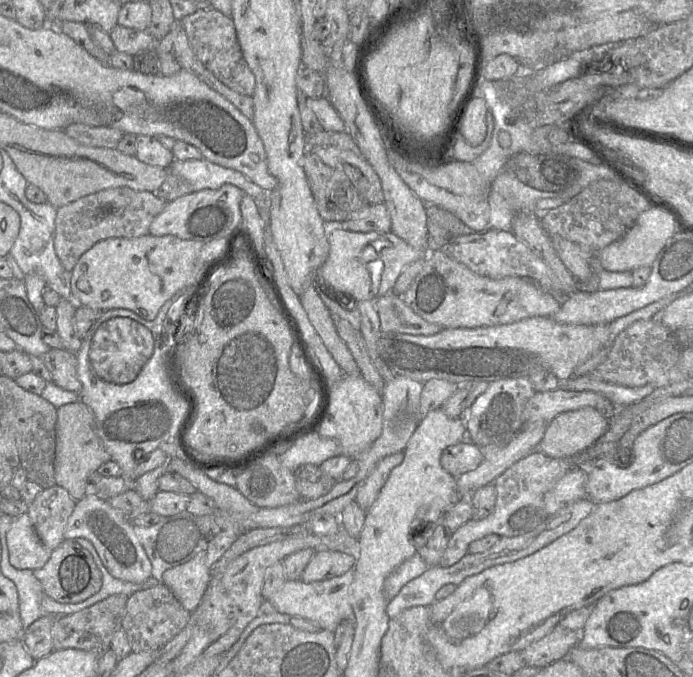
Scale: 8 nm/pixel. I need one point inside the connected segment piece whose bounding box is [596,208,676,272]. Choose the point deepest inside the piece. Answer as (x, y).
(639, 247)

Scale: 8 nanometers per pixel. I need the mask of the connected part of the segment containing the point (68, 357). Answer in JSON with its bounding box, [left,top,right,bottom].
[41,348,82,392]

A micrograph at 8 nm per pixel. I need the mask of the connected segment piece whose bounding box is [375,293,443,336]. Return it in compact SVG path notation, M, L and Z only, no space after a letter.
M388 293L375 300L380 318L381 333L397 332L411 335L435 335L443 330L437 324L424 320L416 314L400 295Z

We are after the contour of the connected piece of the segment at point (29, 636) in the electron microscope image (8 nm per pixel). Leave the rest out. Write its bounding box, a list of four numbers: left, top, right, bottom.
[23,614,54,661]

